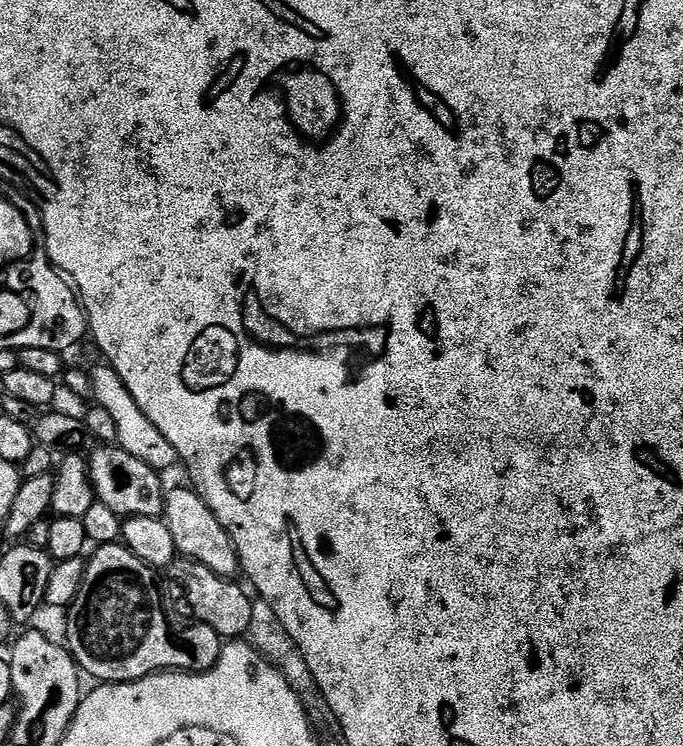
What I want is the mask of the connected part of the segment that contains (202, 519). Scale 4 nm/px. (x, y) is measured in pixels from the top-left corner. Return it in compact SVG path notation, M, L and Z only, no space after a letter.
M169 487L164 497L162 519L168 525L170 535L174 538L174 546L181 557L202 562L202 566L225 578L236 578L241 575L240 559L230 534L222 526L222 522L218 522L214 510L206 506L206 502L196 493L195 488Z

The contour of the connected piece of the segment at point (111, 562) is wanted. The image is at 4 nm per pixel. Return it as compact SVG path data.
M123 543L102 544L95 549L96 553L92 557L87 557L84 566L84 577L82 578L82 586L78 590L78 594L74 598L72 607L67 609L68 616L68 640L66 639L66 647L72 653L72 657L76 659L80 666L81 673L90 675L96 679L96 682L107 682L109 684L129 684L132 680L141 680L147 676L154 676L158 672L208 672L218 662L220 650L222 647L222 637L216 633L210 626L205 624L189 623L184 628L176 628L172 632L172 620L169 609L166 607L165 597L162 595L162 580L158 577L157 569L152 568L146 562L142 562L142 558L138 558L131 550L125 548Z

